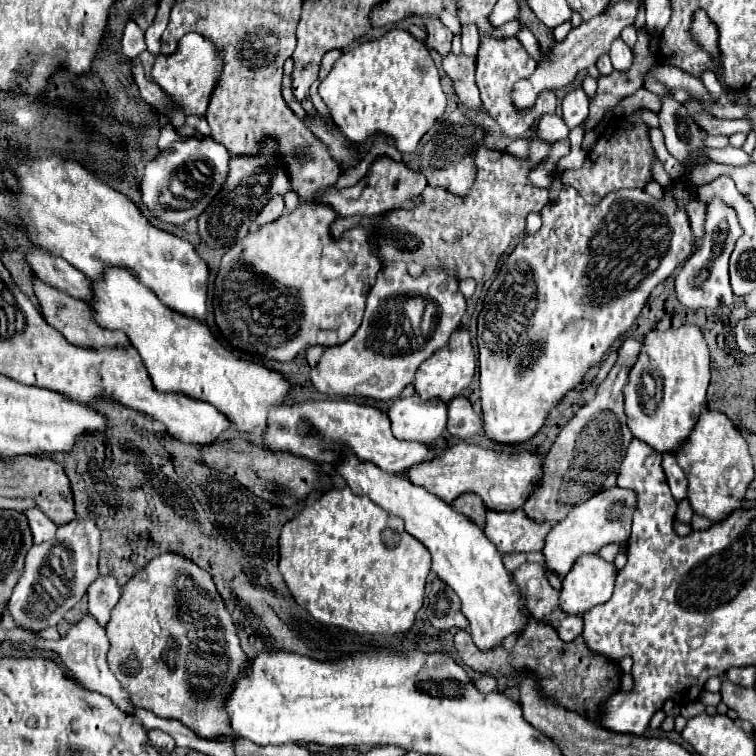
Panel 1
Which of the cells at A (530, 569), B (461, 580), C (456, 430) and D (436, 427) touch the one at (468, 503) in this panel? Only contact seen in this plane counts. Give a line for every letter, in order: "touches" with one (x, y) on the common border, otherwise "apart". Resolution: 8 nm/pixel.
A: apart
B: touches (465, 517)
C: apart
D: apart

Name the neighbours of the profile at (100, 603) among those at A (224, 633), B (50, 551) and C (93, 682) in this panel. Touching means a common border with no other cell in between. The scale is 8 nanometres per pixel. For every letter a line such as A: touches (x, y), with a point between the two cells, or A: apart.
A: touches (112, 608)
B: touches (91, 583)
C: touches (95, 621)

